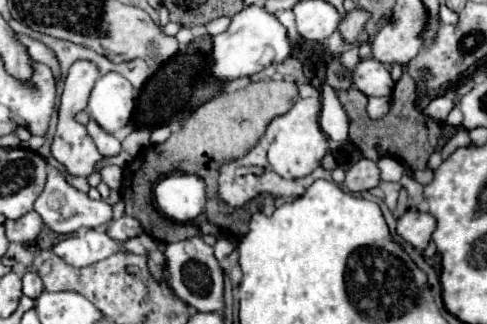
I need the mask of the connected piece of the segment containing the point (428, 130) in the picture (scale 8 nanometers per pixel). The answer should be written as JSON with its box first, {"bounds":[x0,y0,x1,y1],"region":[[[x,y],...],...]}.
{"bounds":[336,71,440,185],"region":[[[408,71],[402,73],[400,81],[396,81],[394,85],[394,91],[392,91],[392,103],[390,103],[390,111],[388,115],[384,115],[382,119],[376,119],[372,121],[368,115],[366,115],[366,109],[364,109],[364,95],[356,89],[356,87],[350,87],[350,89],[340,89],[336,91],[344,111],[350,119],[350,139],[360,147],[362,155],[366,159],[380,159],[380,157],[386,157],[386,155],[394,155],[396,159],[400,159],[412,173],[414,173],[414,179],[420,183],[420,185],[426,185],[430,181],[424,181],[424,163],[428,161],[430,157],[430,151],[436,149],[438,145],[438,137],[440,137],[440,125],[434,123],[430,117],[426,117],[418,107],[416,107],[416,83],[414,79],[410,77]]]}

